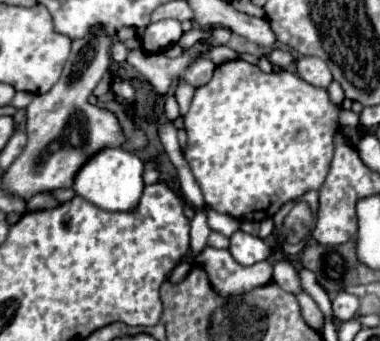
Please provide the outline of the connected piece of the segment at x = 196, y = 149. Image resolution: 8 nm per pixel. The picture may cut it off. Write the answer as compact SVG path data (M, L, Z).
M229 60L219 64L213 78L195 90L185 122L185 158L207 206L237 220L261 222L273 218L283 204L301 198L309 190L321 188L335 150L339 106L331 102L325 88L313 86L289 70L273 70L267 74L257 64Z

